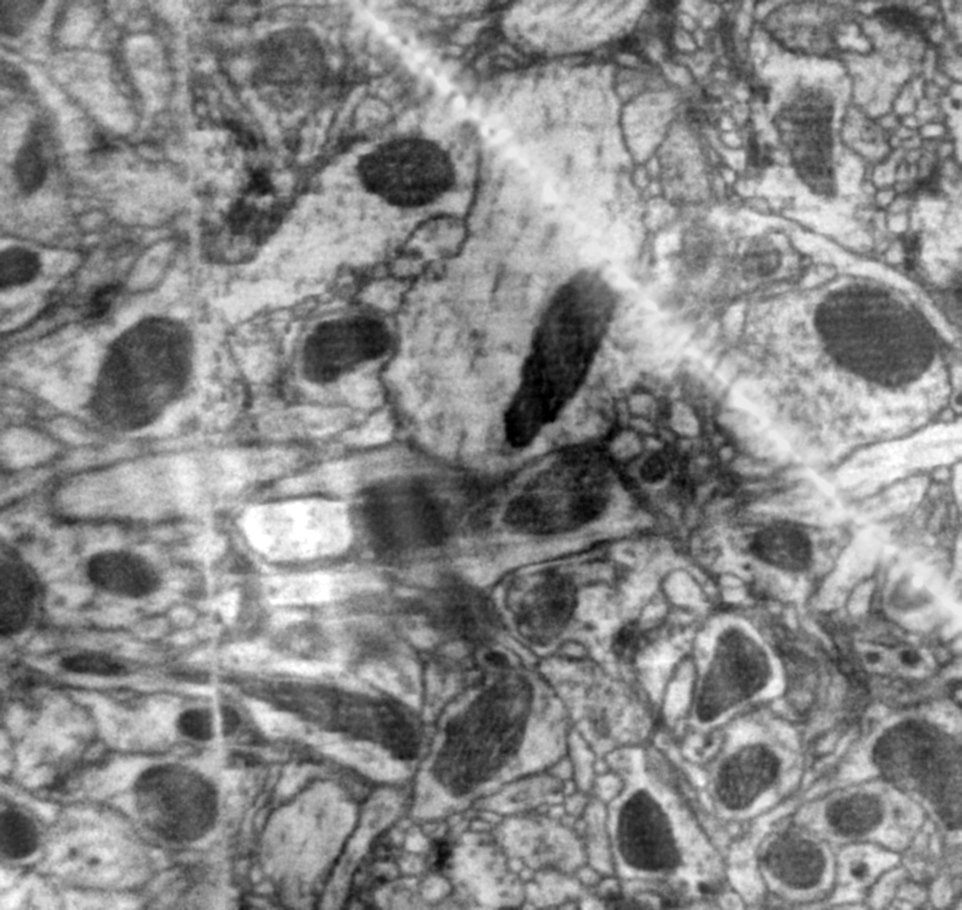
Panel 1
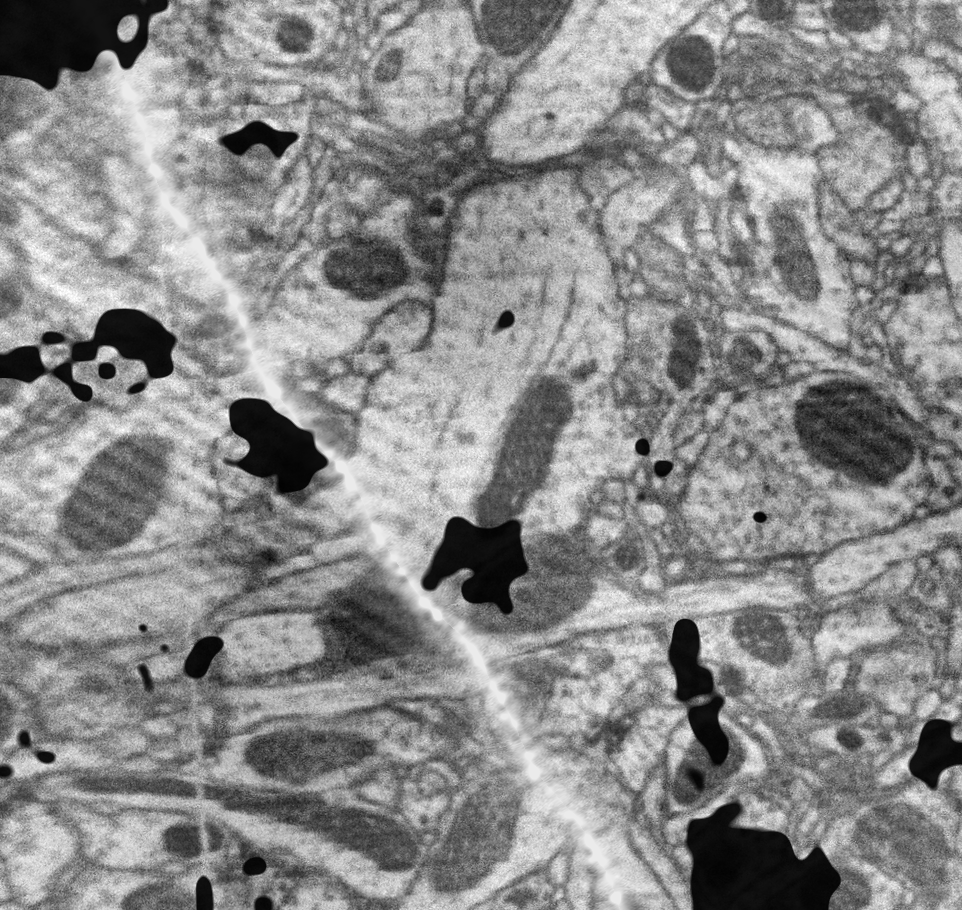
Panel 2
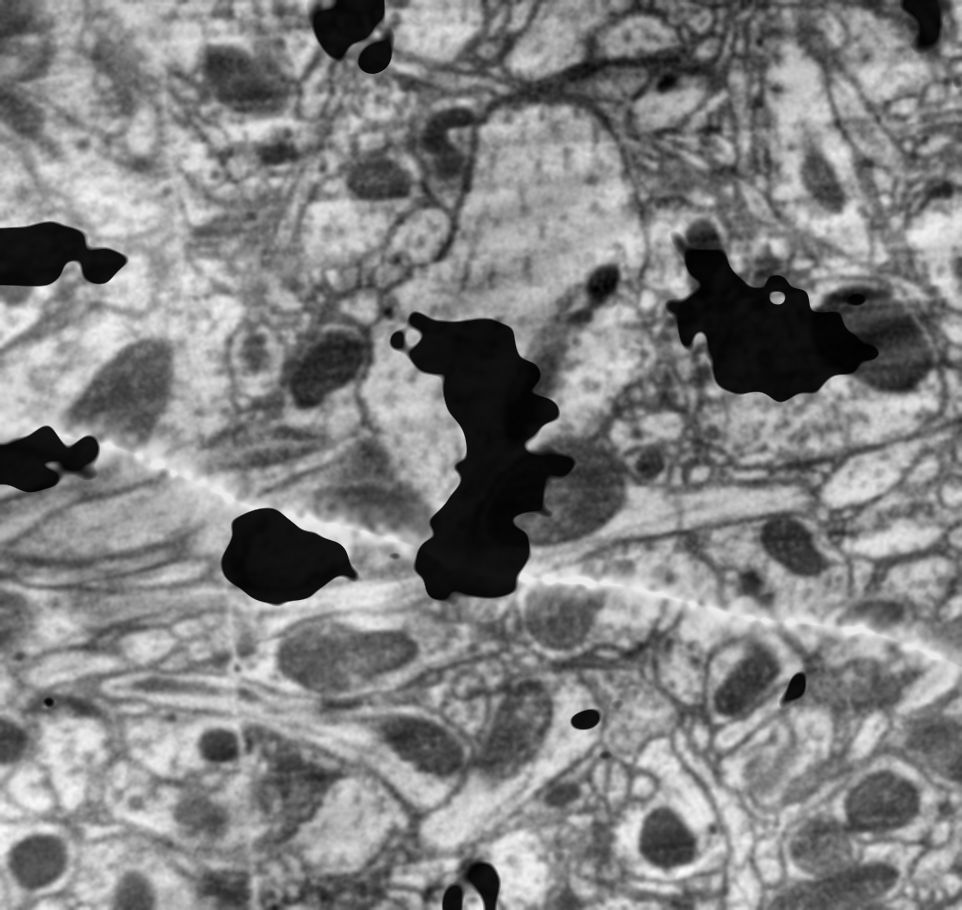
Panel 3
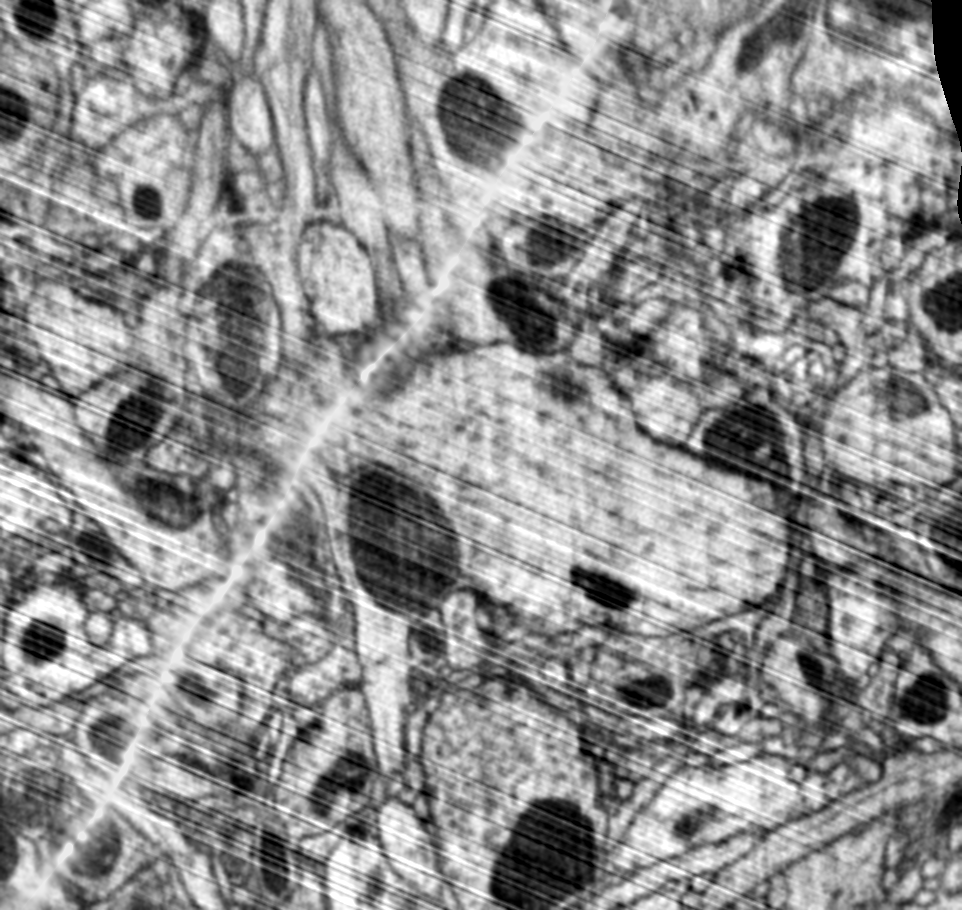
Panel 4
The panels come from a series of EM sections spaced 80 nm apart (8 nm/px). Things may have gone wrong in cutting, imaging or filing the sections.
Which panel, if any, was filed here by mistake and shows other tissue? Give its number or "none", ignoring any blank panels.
none

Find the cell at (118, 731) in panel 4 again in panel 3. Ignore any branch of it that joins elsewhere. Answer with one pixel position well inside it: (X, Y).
(758, 760)

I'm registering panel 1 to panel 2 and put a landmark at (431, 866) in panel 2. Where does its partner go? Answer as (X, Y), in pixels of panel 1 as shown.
(443, 758)

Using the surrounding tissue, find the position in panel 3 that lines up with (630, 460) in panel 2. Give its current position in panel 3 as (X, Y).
(652, 369)

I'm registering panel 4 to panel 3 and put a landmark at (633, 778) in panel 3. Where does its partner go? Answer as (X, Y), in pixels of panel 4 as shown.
(105, 614)

